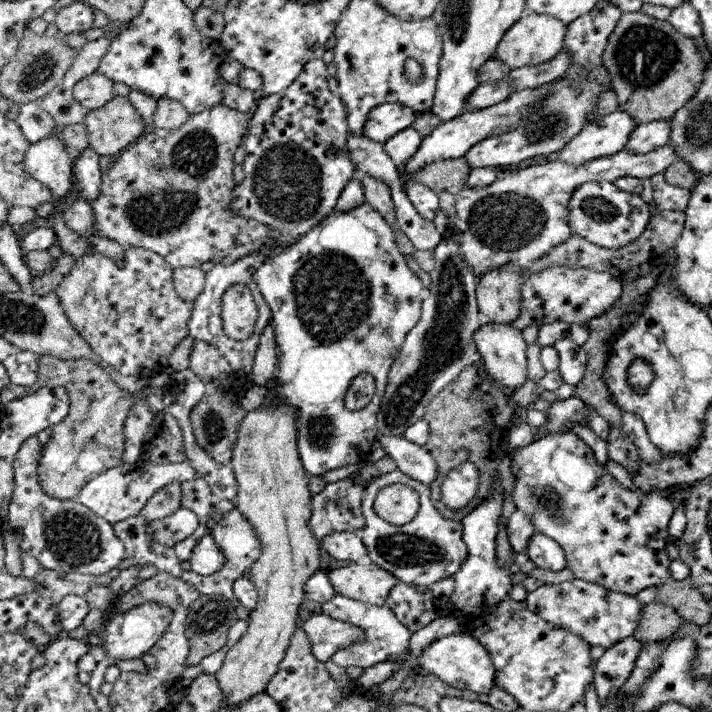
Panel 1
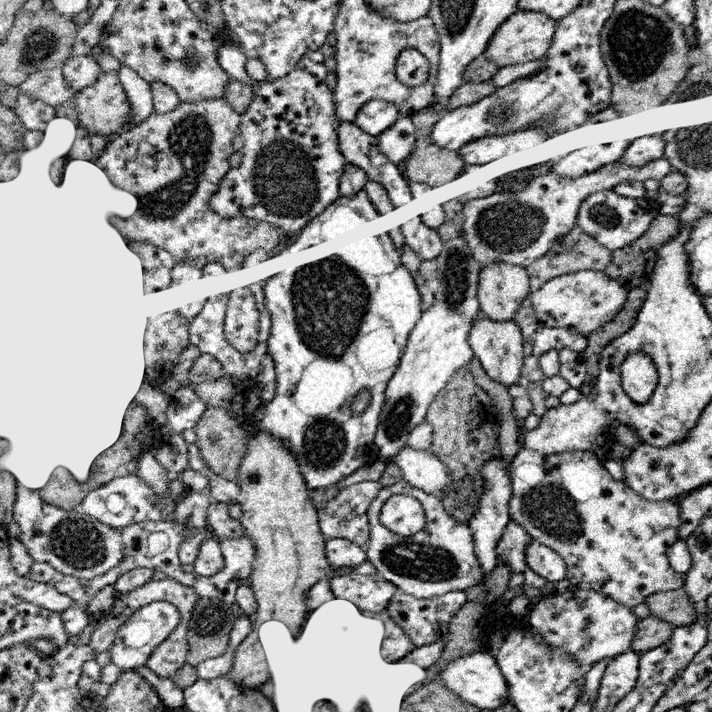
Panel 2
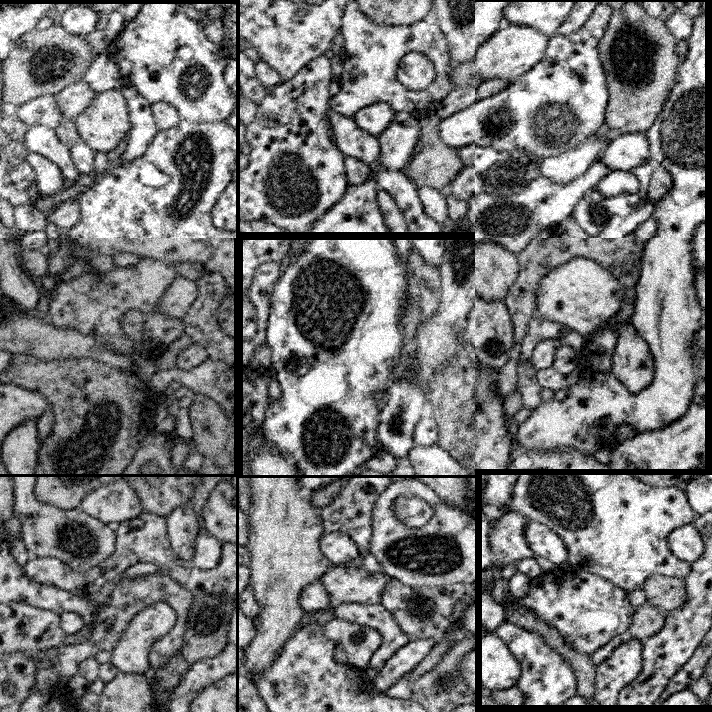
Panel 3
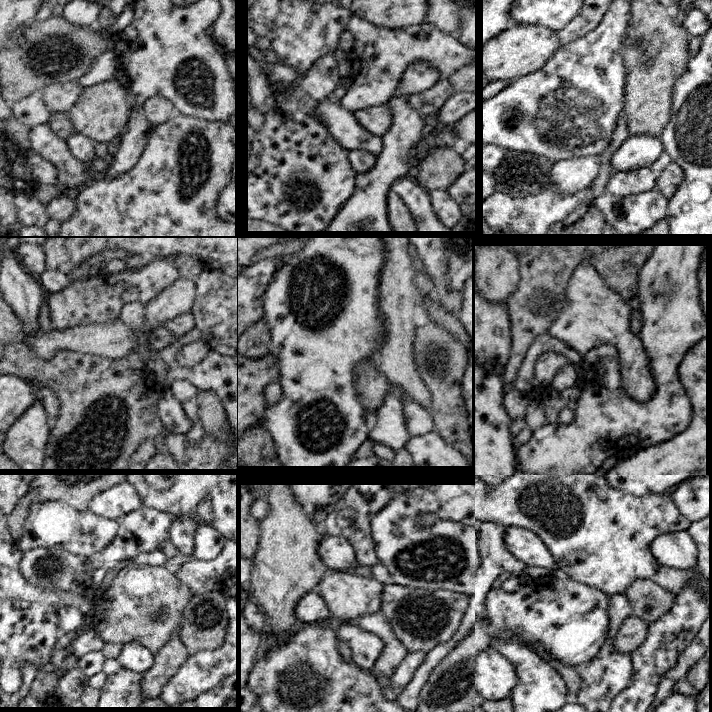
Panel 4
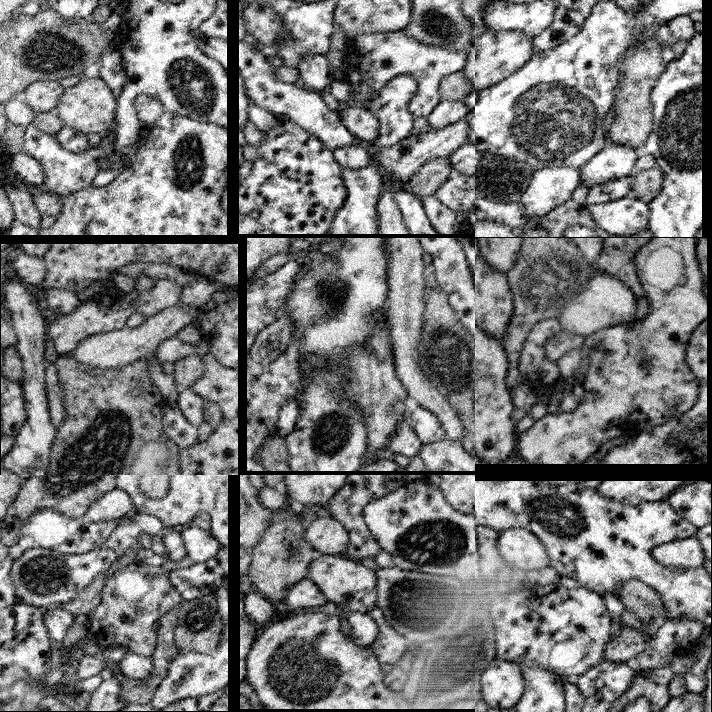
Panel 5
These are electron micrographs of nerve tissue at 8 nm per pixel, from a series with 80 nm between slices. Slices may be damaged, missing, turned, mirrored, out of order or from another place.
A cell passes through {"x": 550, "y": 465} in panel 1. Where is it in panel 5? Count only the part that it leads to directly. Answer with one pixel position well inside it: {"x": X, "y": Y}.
{"x": 602, "y": 543}

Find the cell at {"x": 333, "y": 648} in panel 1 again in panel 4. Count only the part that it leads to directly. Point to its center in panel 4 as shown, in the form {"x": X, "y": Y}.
{"x": 367, "y": 646}

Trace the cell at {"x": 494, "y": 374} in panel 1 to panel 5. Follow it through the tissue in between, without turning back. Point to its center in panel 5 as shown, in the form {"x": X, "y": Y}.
{"x": 490, "y": 299}

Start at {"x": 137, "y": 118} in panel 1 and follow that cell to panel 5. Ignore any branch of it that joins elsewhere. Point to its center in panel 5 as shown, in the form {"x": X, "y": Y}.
{"x": 90, "y": 106}

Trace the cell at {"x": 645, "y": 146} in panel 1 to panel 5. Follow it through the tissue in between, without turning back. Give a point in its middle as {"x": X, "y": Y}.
{"x": 613, "y": 162}

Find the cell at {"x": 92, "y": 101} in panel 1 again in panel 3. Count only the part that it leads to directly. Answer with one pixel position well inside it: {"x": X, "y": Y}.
{"x": 73, "y": 101}

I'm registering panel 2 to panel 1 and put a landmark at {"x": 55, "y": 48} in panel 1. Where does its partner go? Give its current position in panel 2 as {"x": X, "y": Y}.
{"x": 48, "y": 29}

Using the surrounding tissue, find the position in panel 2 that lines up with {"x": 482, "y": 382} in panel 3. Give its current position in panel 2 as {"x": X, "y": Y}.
{"x": 490, "y": 392}

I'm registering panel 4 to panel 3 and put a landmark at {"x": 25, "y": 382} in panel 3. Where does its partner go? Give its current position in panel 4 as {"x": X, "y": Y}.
{"x": 28, "y": 377}

